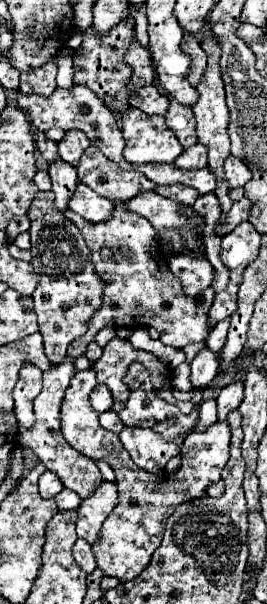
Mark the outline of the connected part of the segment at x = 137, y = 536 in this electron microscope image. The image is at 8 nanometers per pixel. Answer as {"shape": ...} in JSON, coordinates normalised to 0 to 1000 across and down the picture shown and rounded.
{"shape":[[[345,609],[307,613],[262,632],[240,666],[232,666],[232,719],[255,735],[345,762],[390,762],[434,785],[449,831],[419,851],[390,861],[367,894],[345,901],[367,940],[449,964],[509,957],[562,930],[562,921],[607,894],[607,877],[622,854],[652,838],[697,828],[764,821],[772,805],[824,795],[824,781],[846,772],[861,745],[861,709],[846,699],[801,699],[764,715],[712,715],[682,735],[682,772],[644,785],[562,785],[517,775],[472,742],[457,738],[442,719],[404,715],[367,699],[367,682],[337,672],[330,652],[360,639],[360,616]]]}

